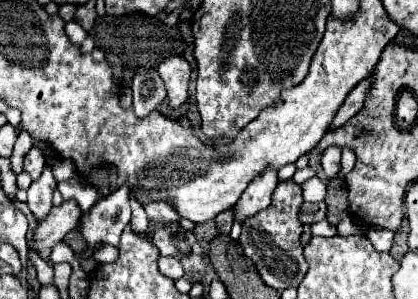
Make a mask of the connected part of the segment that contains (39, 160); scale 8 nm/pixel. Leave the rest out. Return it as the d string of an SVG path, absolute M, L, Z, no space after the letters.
M33 147L25 157L25 171L31 175L33 181L37 181L43 173L43 167L45 167L45 156L37 147Z

